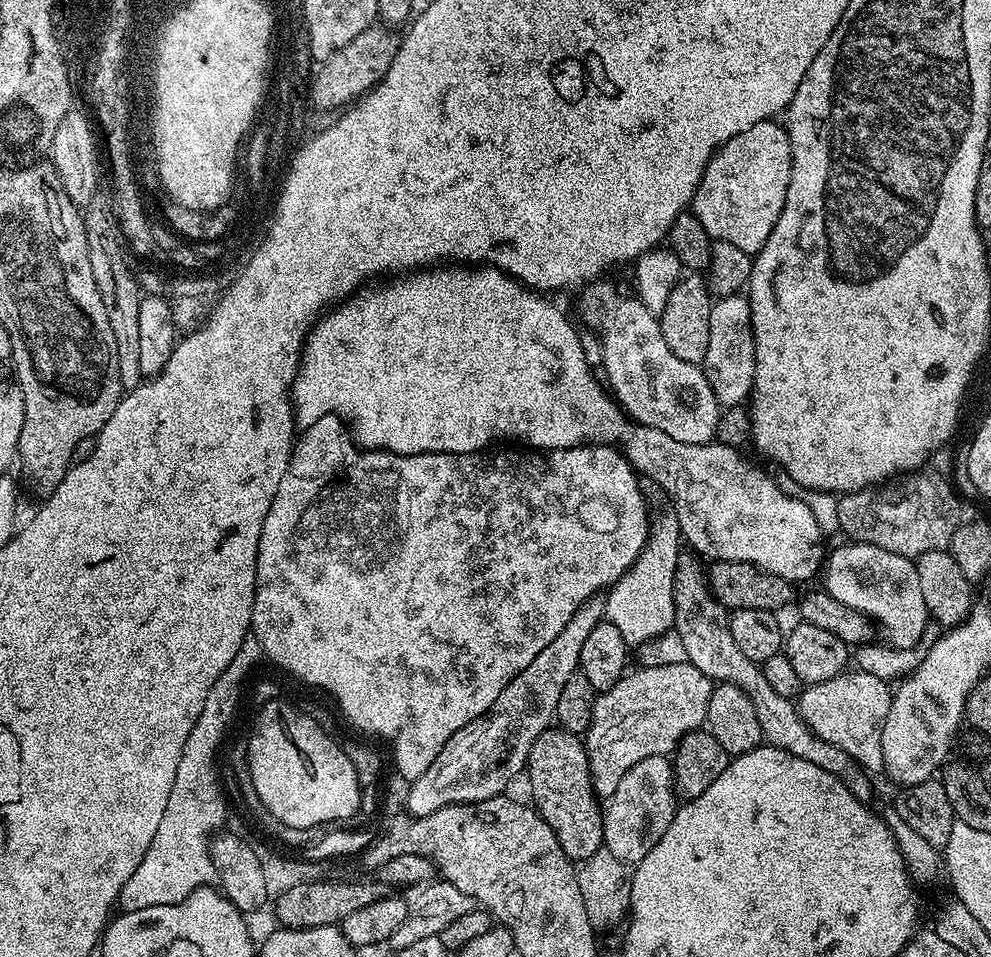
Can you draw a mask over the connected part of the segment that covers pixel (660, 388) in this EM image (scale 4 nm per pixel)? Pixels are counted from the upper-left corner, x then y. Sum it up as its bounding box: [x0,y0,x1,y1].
[579,283,720,443]

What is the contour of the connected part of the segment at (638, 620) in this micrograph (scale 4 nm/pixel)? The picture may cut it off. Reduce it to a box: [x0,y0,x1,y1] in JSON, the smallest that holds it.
[605,508,682,646]

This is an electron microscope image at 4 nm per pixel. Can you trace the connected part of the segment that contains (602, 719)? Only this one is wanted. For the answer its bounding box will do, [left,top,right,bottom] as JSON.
[586,663,714,798]

